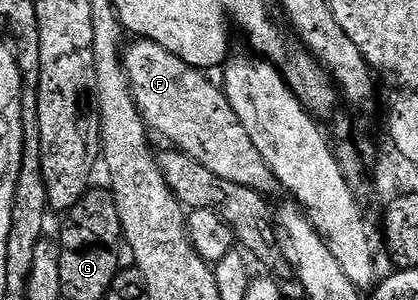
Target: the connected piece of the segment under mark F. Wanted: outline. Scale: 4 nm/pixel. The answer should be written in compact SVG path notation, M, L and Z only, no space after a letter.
M135 40L132 43L122 55L123 68L131 85L131 95L148 127L168 138L174 149L183 151L214 176L271 196L277 190L274 173L242 127L224 91L218 85L215 87L204 71L185 64L156 42Z

